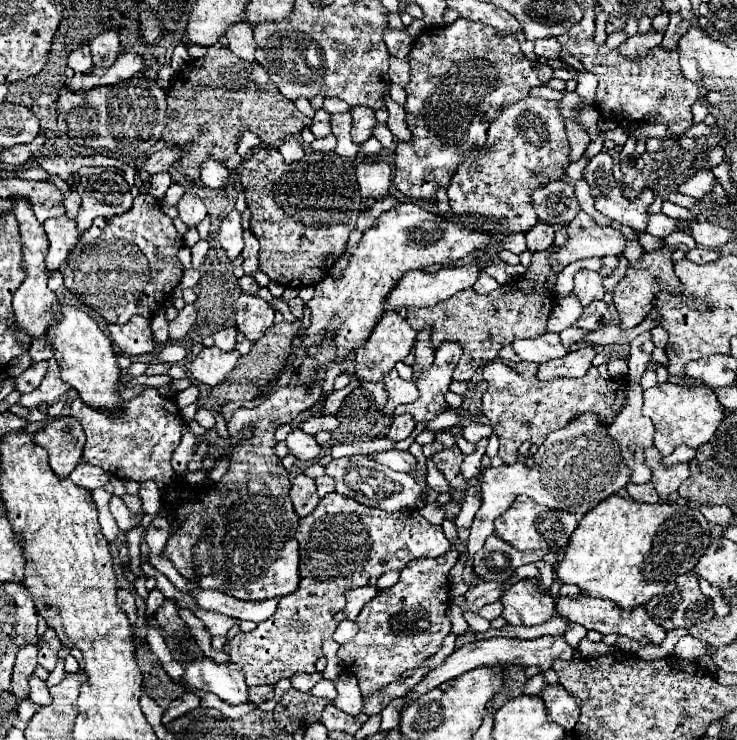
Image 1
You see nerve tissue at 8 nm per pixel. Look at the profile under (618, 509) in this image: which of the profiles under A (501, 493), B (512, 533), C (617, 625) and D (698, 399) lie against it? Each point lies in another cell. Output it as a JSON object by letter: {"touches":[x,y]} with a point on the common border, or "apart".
{"A":{"touches":[598,503]},"B":{"touches":[572,533]},"C":{"touches":[612,602]},"D":"apart"}

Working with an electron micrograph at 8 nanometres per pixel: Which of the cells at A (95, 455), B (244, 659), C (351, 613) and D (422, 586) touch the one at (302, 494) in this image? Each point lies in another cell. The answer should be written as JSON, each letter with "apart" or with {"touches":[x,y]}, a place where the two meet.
{"A":{"touches":[291,501]},"B":{"touches":[313,510]},"C":"apart","D":"apart"}

